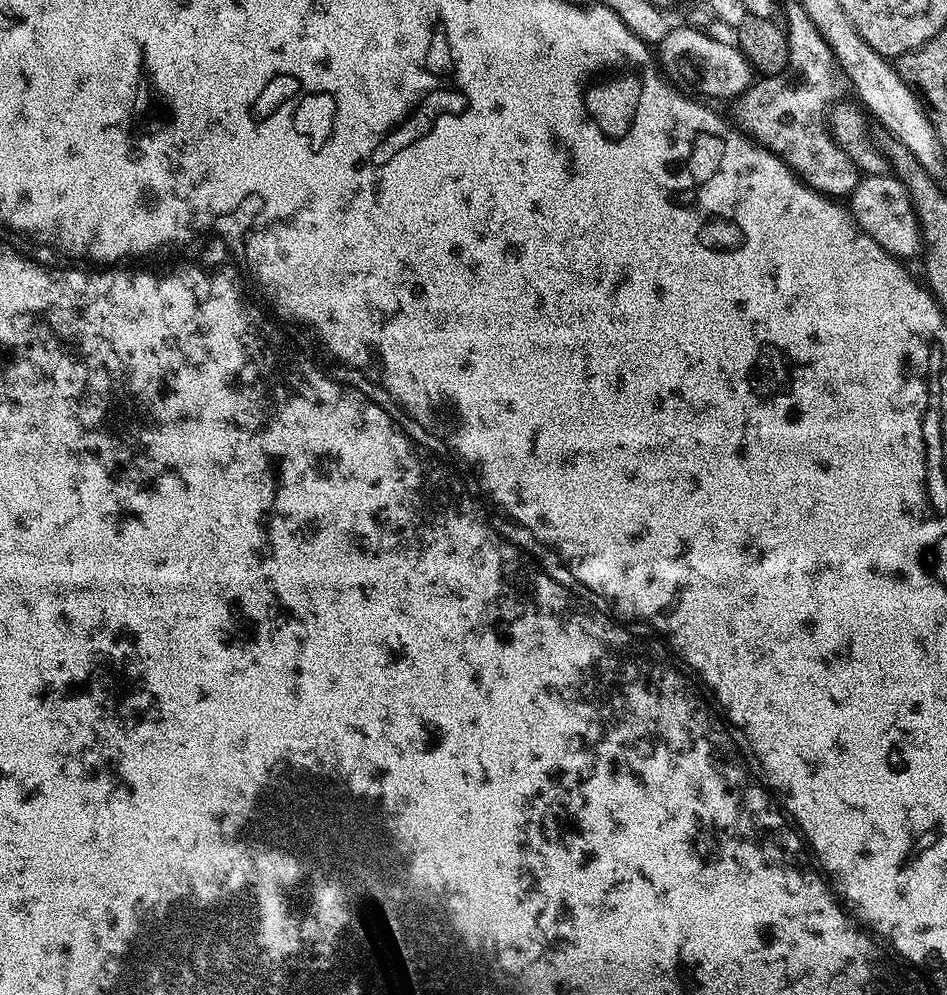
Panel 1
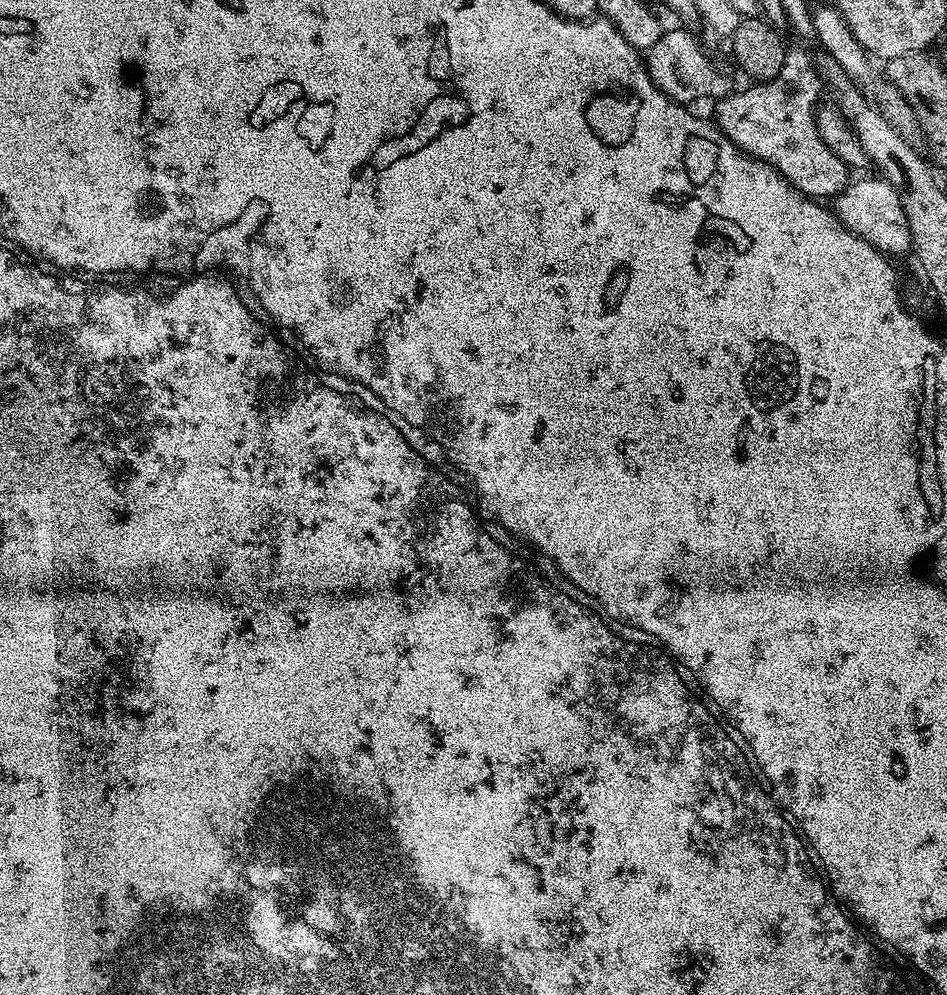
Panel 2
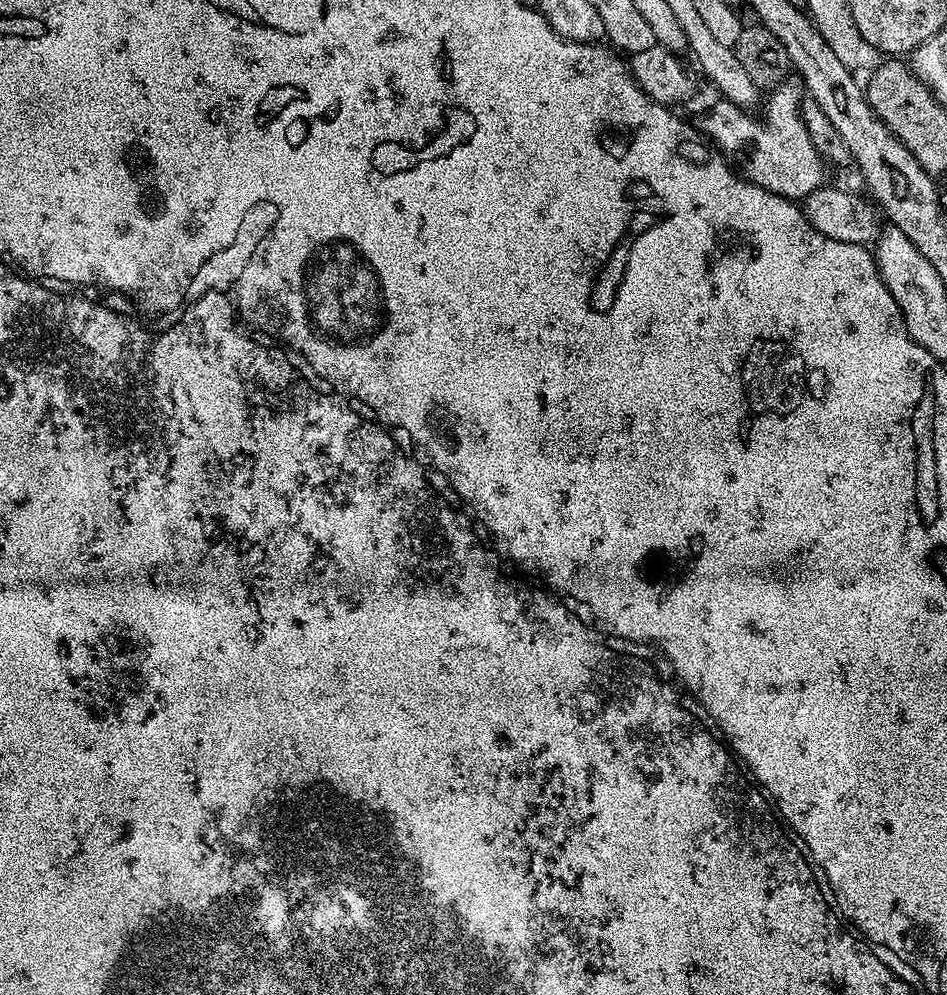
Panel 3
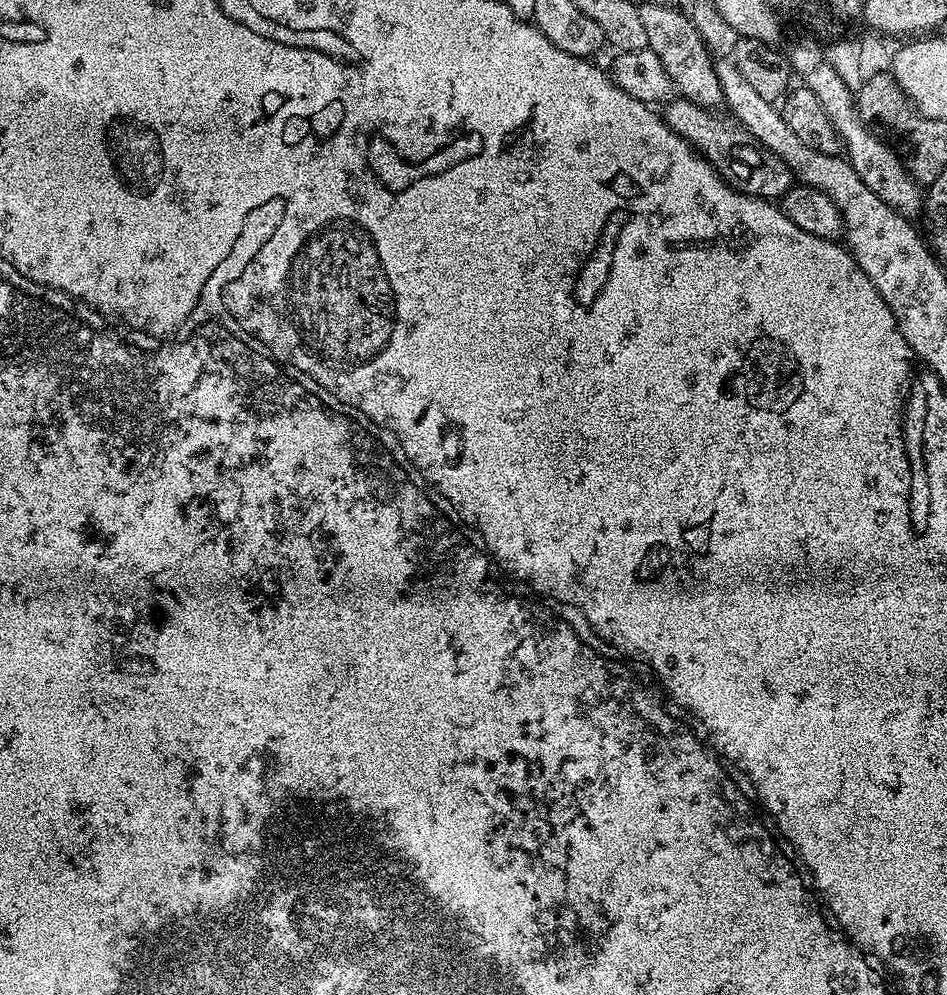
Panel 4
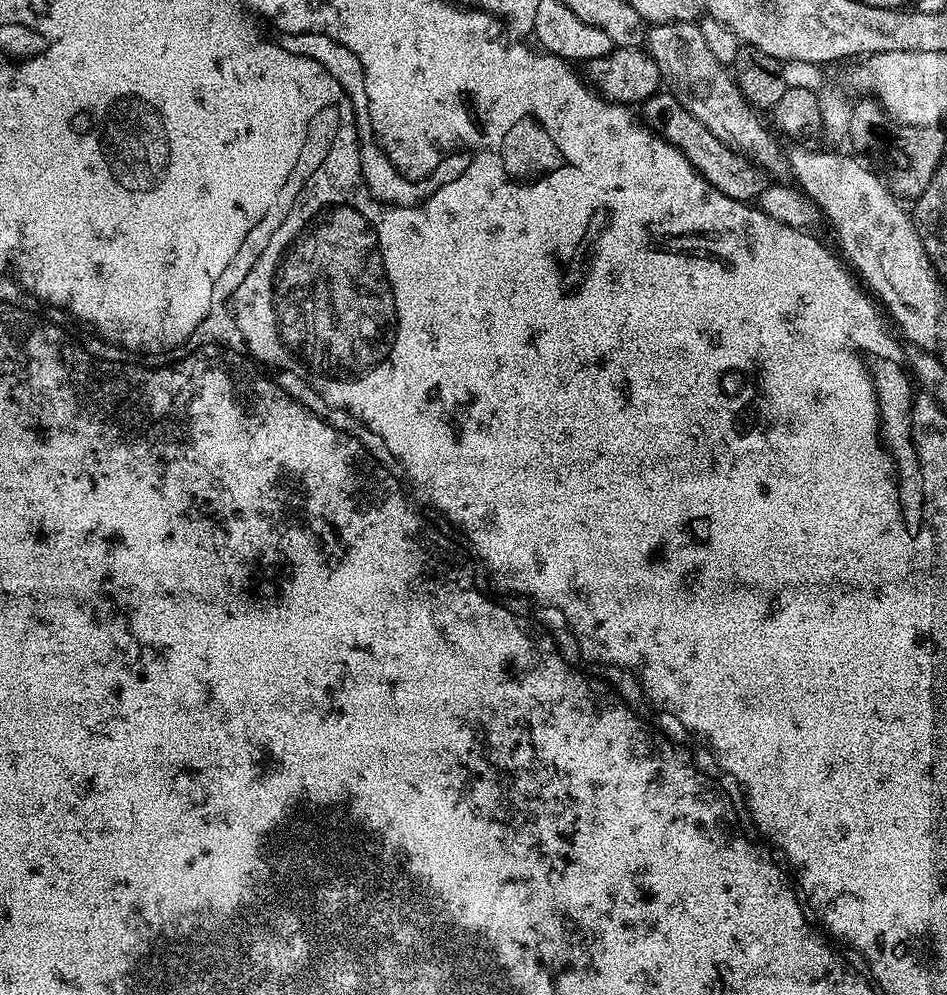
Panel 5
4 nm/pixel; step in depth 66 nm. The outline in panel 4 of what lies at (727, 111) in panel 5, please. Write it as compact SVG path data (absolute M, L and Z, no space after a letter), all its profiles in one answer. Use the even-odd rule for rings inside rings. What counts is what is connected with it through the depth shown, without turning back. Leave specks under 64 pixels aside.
M656 2L639 3L637 8L641 15L642 26L645 28L648 48L652 49L654 54L658 55L658 58L661 59L662 66L665 67L667 74L672 79L673 89L685 100L694 102L702 108L715 109L715 104L719 105L724 99L722 86L719 85L718 74L715 73L713 55L702 42L698 30L694 30L694 22L691 15L684 13L683 16L678 9Z

